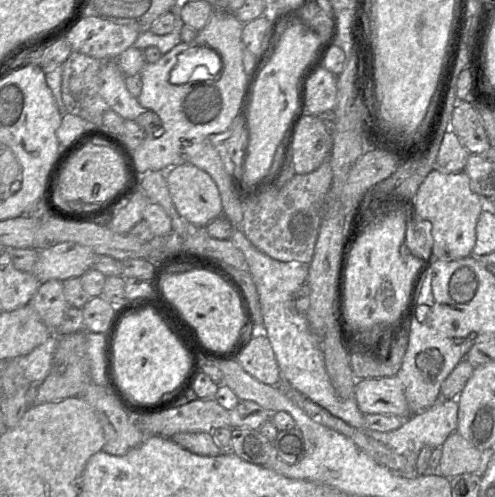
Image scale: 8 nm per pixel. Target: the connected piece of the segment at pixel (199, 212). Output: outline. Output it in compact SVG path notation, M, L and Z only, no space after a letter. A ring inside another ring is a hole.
M186 163L170 168L166 180L174 206L181 217L196 227L205 227L210 221L223 216L222 200L212 177L204 170Z

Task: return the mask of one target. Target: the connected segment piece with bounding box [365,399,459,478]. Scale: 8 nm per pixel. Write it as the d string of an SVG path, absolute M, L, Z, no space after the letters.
M440 399L434 406L422 413L411 415L404 419L402 425L390 432L378 432L366 430L366 434L381 442L395 453L406 458L405 471L395 472L403 477L412 478L419 474L415 472L416 460L420 450L425 446L432 448L441 447L448 436L457 431L458 427L458 402L456 399Z

